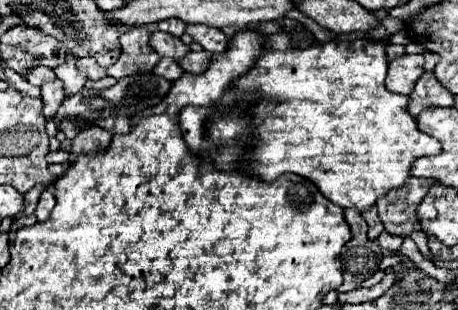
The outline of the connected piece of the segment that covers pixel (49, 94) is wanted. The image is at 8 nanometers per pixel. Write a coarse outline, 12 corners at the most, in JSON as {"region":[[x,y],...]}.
{"region":[[59,79],[41,87],[43,101],[63,101],[63,83]]}

